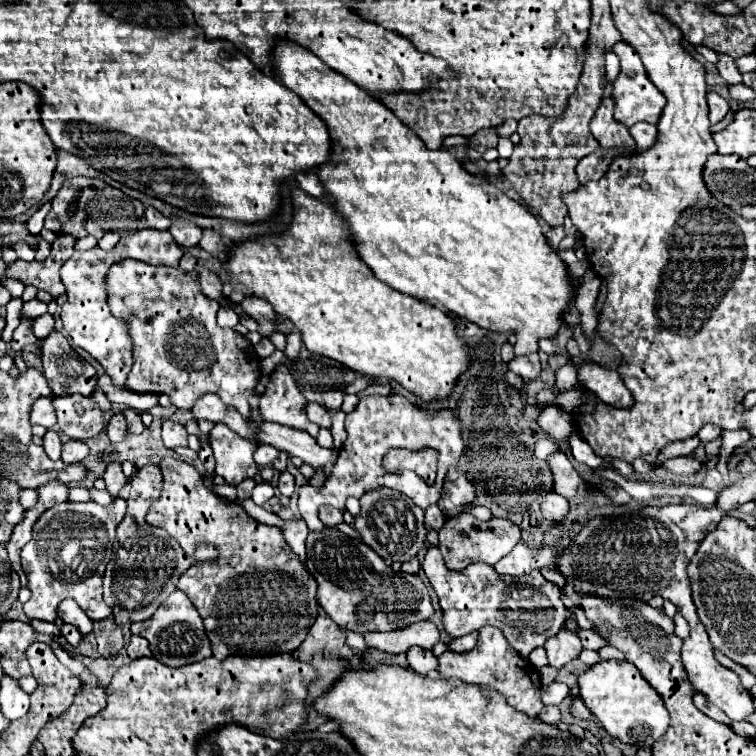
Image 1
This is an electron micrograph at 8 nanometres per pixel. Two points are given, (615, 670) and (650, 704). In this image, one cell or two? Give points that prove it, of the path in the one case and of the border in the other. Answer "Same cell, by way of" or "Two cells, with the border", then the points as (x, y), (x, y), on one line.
Same cell, by way of (643, 705)

